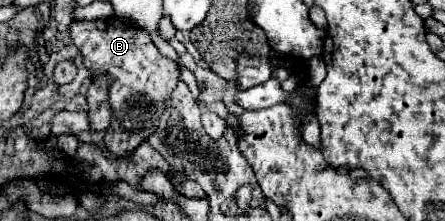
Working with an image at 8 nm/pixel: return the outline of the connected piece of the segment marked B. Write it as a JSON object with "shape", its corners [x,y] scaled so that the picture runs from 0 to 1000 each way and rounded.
{"shape":[[[245,72],[231,90],[164,90],[155,145],[187,253],[187,290],[209,326],[209,353],[227,335],[245,344],[254,543],[236,588],[236,670],[267,715],[290,715],[294,688],[353,588],[353,543],[362,507],[371,507],[375,452],[407,362],[402,299],[371,262],[344,199],[335,145],[290,81]]]}

